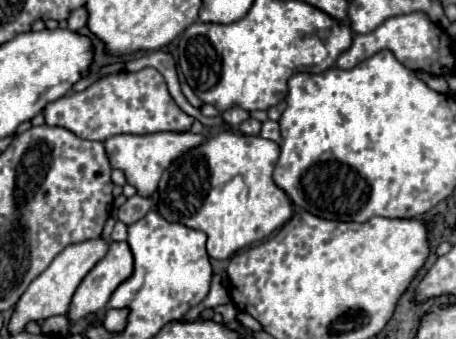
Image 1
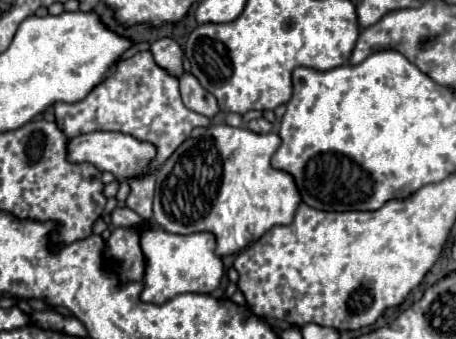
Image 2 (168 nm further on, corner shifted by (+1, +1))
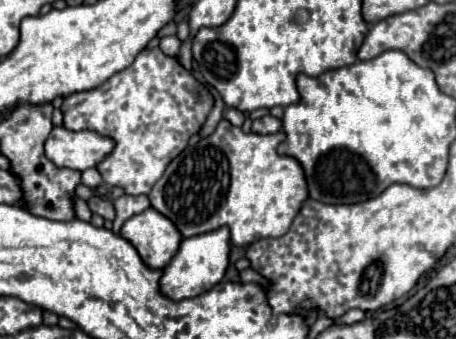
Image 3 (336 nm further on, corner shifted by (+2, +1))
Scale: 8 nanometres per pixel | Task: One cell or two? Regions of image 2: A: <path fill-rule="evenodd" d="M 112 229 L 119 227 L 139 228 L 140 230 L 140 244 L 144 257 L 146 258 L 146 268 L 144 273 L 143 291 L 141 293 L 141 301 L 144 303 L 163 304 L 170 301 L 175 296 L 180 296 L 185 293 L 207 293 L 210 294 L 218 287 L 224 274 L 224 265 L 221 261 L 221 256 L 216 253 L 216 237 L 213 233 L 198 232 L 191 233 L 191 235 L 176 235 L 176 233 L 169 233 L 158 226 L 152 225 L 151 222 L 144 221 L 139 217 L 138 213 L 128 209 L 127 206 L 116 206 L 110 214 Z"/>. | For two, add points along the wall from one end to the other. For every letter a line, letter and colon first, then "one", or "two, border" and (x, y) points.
A: one

